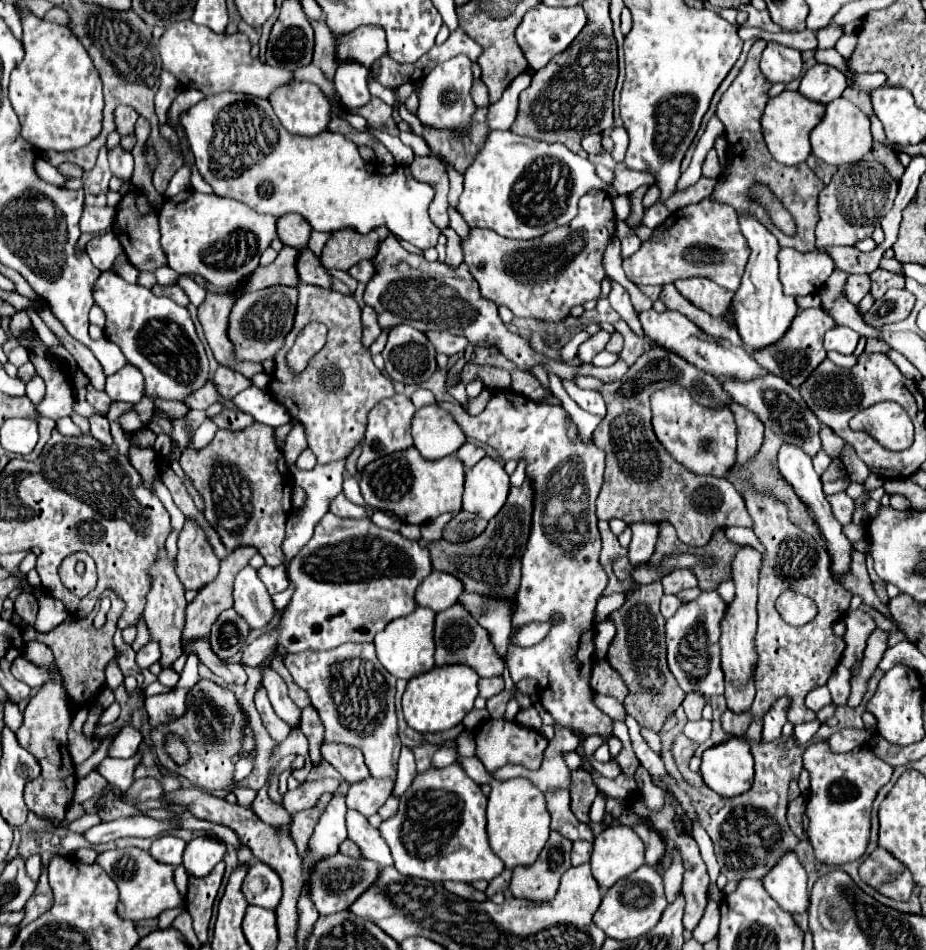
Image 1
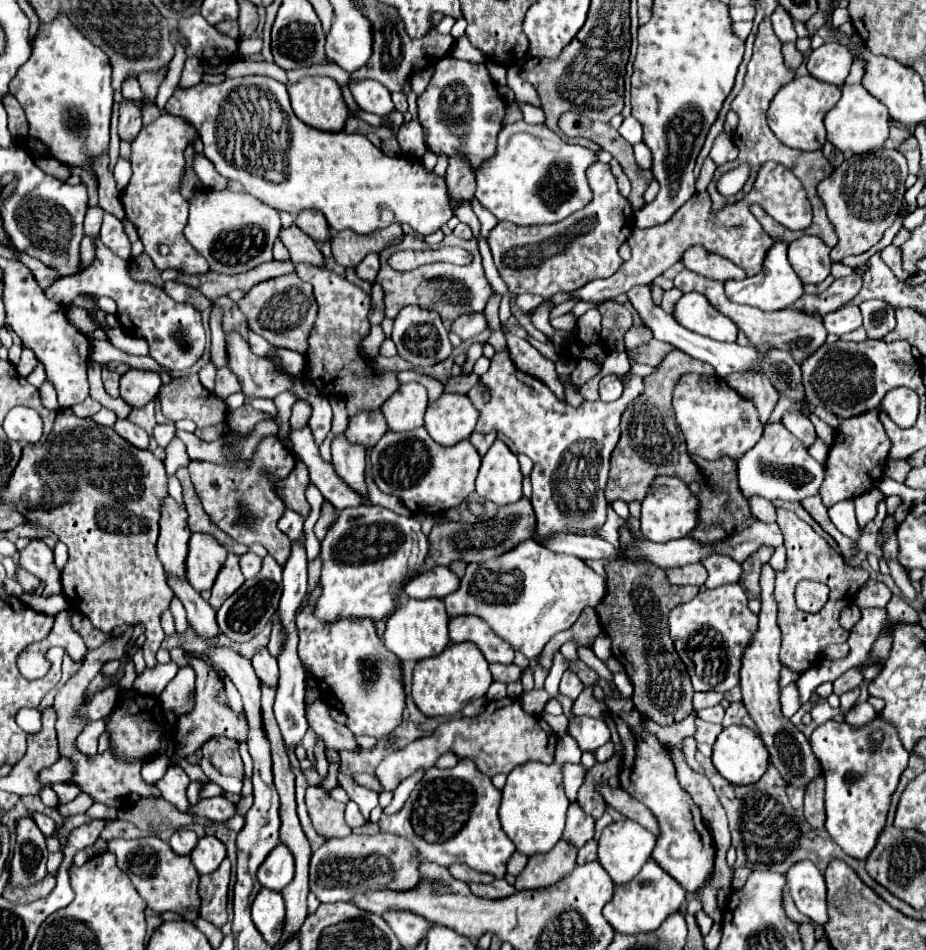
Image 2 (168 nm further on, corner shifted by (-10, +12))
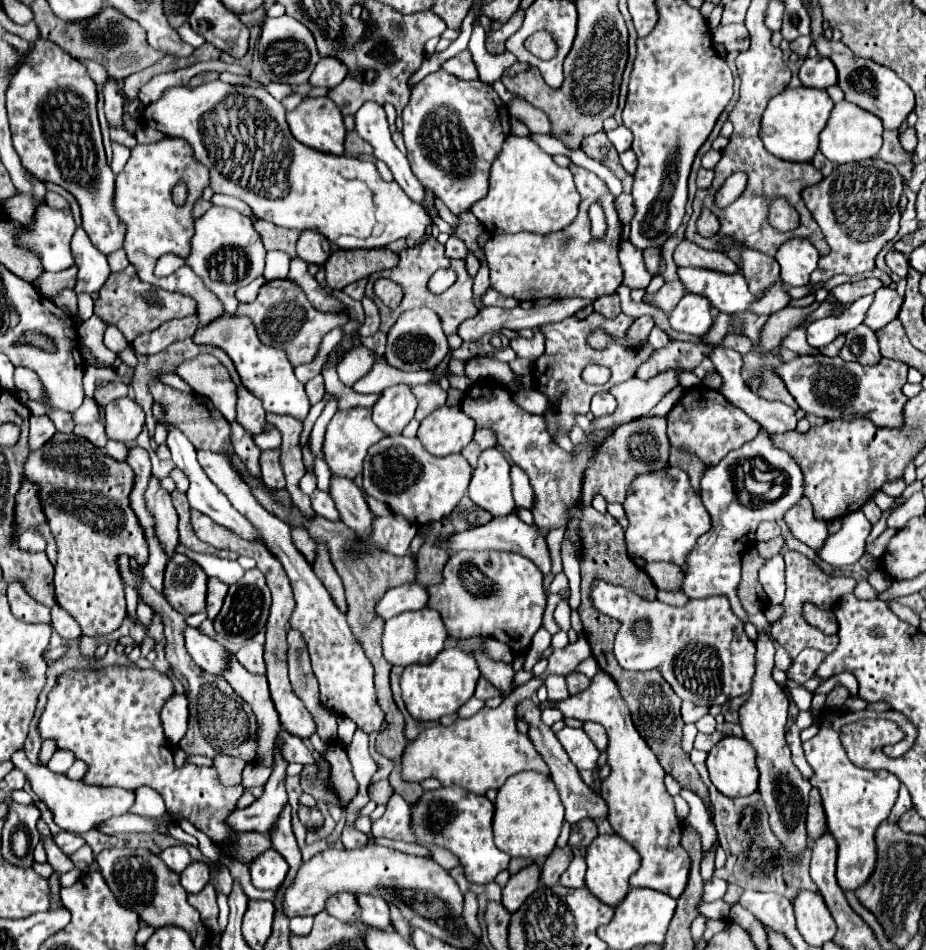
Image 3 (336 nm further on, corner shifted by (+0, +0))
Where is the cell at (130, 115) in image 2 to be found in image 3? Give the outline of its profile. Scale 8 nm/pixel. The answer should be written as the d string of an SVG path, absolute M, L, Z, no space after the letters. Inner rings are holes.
M109 78L107 86L103 88L103 96L105 96L105 116L109 120L111 128L123 130L123 98L115 88L115 82Z

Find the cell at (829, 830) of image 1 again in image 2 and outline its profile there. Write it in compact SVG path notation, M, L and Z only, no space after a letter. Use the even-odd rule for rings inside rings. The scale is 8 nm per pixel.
M877 712L877 716L863 728L853 728L847 722L825 722L815 728L809 738L811 750L817 756L827 780L825 828L829 836L843 848L843 852L855 860L867 860L867 856L875 848L879 834L885 828L891 796L897 790L903 770L907 768L909 752L903 748L901 740L895 734L897 728L893 728L893 724L889 724L889 720L885 720L883 714ZM875 730L885 732L885 740L877 750L869 740L869 734Z

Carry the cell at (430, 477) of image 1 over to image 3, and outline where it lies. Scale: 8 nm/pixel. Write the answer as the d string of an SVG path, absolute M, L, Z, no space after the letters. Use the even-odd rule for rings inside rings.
M385 436L373 444L367 452L363 466L363 490L385 502L391 512L405 516L415 526L425 526L447 518L453 508L467 494L471 480L471 466L461 454L449 454L437 458L429 454L417 438L405 436Z

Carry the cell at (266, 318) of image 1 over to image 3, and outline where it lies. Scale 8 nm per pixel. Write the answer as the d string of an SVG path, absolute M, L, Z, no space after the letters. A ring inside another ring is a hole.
M273 280L261 286L257 298L251 304L239 304L237 316L247 316L253 320L257 336L263 344L281 348L293 366L307 364L315 358L321 338L345 322L343 314L323 314L315 310L305 298L303 290L289 280Z

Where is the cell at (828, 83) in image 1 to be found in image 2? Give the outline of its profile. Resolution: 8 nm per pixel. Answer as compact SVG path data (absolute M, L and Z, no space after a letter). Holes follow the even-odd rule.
M829 42L811 52L807 60L807 70L811 76L823 82L843 86L851 64L853 64L853 58L849 50L837 42Z

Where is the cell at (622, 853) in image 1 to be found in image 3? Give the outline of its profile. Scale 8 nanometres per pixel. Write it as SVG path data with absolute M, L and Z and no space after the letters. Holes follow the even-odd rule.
M607 834L607 836L597 836L589 848L587 848L587 874L585 874L585 886L605 904L617 906L625 894L629 892L629 878L633 872L639 870L641 866L641 856L635 852L635 848L627 842L621 840L617 834Z

